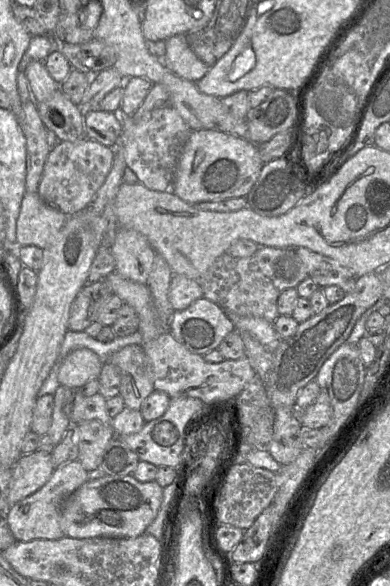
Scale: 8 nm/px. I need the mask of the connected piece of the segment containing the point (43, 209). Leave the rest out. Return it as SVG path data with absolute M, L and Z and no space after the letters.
M26 192L16 222L19 246L50 246L67 221L67 215L43 201L38 192Z

